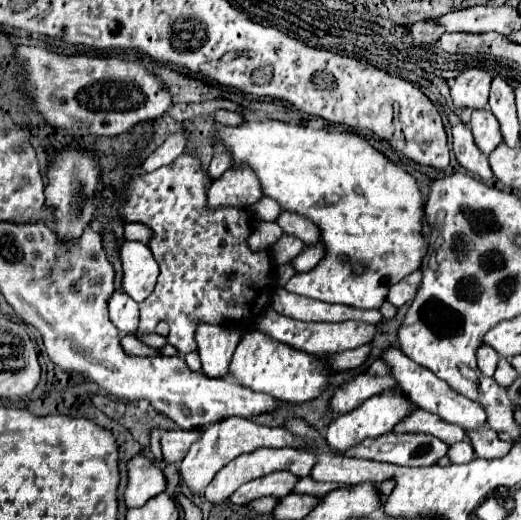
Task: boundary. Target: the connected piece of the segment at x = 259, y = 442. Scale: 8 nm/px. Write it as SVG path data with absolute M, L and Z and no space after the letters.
M230 417L230 419L224 419L224 421L218 421L218 423L212 423L208 425L204 431L202 431L202 437L190 447L188 455L184 457L182 465L180 465L180 473L184 477L184 483L188 485L190 491L204 491L208 487L208 483L214 479L214 475L224 467L228 465L232 459L236 459L238 455L244 455L244 453L252 453L256 449L282 449L282 447L292 447L292 449L302 449L304 443L294 435L290 433L288 429L270 429L270 427L262 427L262 425L256 425L254 421L250 419L240 419L240 417Z

